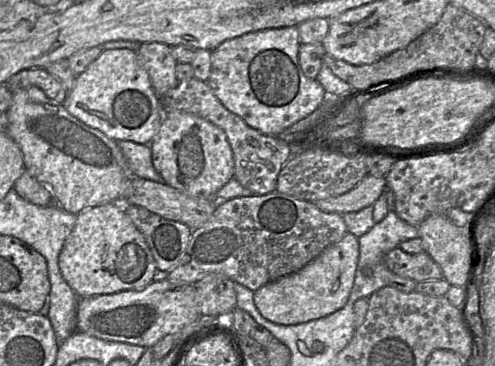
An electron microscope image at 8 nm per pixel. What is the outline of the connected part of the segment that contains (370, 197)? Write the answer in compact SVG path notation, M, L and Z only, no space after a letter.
M367 175L349 192L312 203L315 203L323 212L343 215L349 212L357 212L373 205L379 199L385 188L385 177Z

